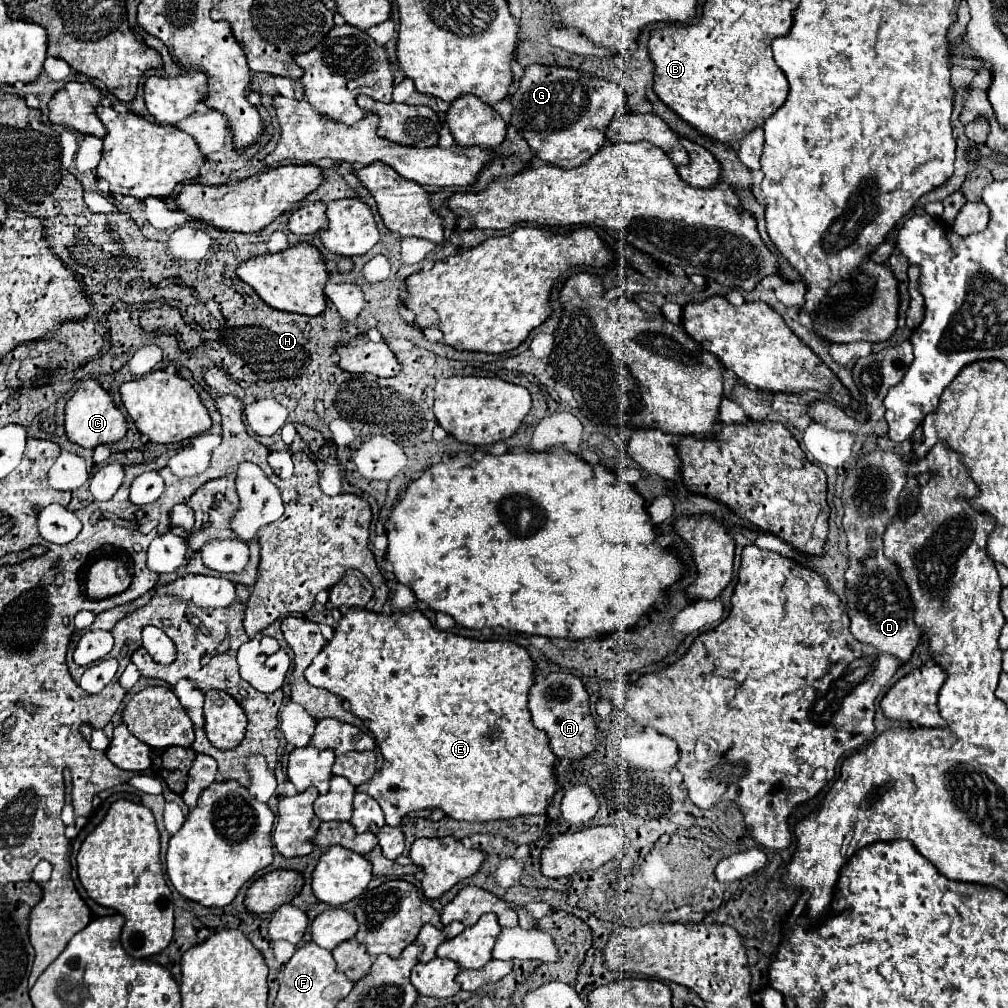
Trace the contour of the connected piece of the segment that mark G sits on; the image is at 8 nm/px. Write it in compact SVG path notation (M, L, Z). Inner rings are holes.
M535 64L525 70L525 78L519 80L511 96L511 104L511 124L525 136L531 150L549 164L575 168L585 164L605 144L603 128L625 106L625 92L615 82L573 68Z

